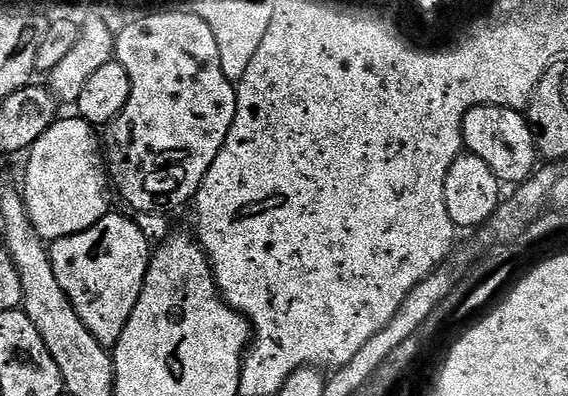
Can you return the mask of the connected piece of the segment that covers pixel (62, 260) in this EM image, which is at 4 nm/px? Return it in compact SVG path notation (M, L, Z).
M111 211L87 230L50 242L49 252L53 275L57 275L61 291L69 295L69 303L73 303L81 323L105 347L115 346L121 331L125 331L125 323L129 323L129 315L137 307L151 262L152 242L132 218L130 221Z

